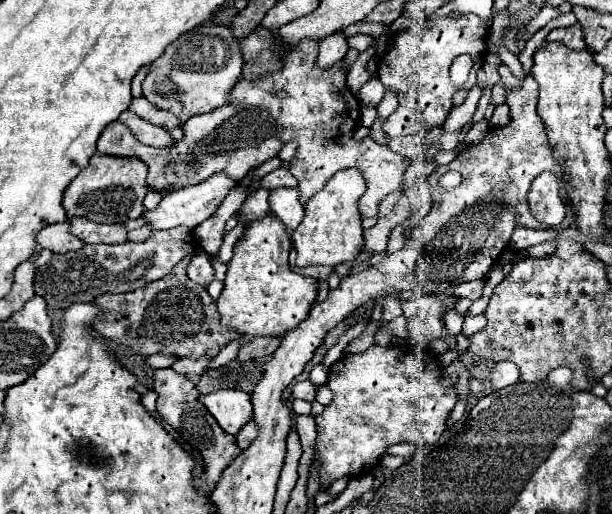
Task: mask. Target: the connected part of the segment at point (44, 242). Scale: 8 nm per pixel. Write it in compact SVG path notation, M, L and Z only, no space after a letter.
M69 222L45 226L37 234L37 244L39 244L39 248L47 248L47 250L59 252L59 254L79 250L83 246L83 242L77 236L69 234Z

